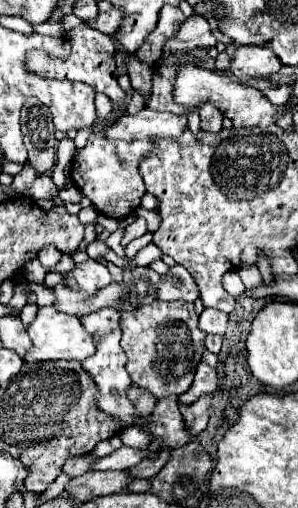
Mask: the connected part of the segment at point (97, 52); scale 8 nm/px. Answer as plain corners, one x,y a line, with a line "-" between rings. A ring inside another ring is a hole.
77,25
67,33
71,43
71,53
65,59
51,57
45,51
29,51
25,57
25,69
33,75
41,75
45,79
69,79
69,81
83,81
93,85
97,91
111,97
113,105
121,103
125,99
125,91
119,87
113,69
115,69
115,45
109,35
97,33
95,29
89,29
85,25

